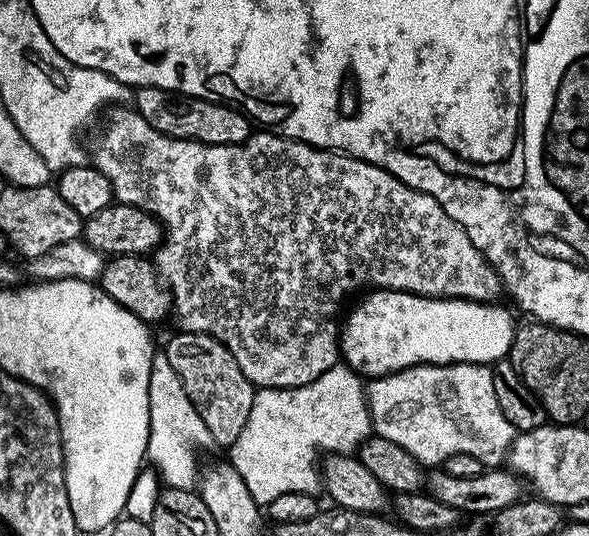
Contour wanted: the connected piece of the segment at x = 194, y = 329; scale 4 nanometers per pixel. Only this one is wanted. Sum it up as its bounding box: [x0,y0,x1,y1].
[92,107,499,389]

